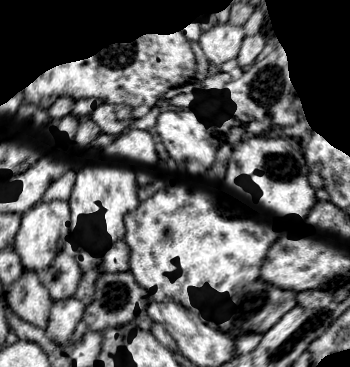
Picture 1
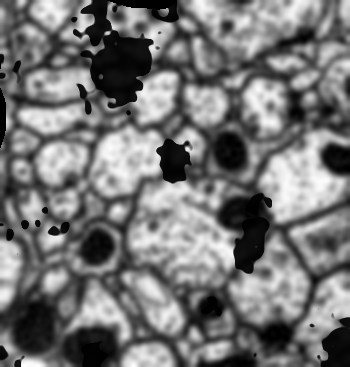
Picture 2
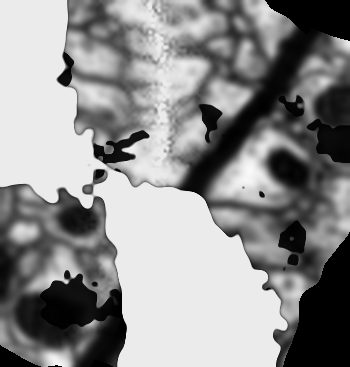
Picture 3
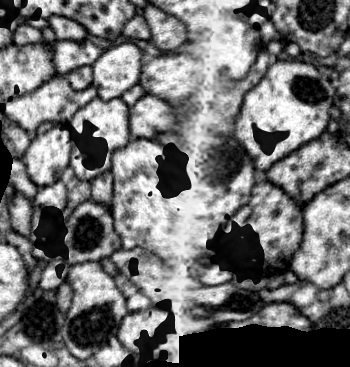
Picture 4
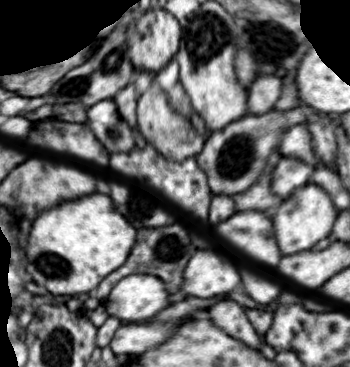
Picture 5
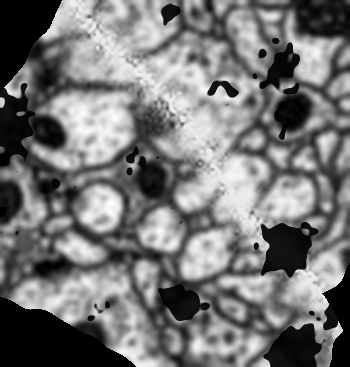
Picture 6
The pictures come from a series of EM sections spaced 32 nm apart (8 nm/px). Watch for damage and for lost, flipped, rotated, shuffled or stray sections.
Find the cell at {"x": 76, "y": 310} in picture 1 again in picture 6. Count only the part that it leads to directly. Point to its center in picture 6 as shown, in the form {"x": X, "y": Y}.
{"x": 327, "y": 142}

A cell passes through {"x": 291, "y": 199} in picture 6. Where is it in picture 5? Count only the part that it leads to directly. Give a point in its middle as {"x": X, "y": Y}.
{"x": 307, "y": 216}

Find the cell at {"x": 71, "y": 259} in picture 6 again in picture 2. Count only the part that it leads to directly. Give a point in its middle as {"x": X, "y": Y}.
{"x": 283, "y": 63}

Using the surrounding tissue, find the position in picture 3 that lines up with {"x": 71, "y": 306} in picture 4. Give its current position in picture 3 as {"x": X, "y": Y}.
{"x": 29, "y": 280}

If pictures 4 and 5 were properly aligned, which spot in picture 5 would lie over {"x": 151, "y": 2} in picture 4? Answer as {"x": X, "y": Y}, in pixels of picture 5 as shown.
{"x": 252, "y": 350}

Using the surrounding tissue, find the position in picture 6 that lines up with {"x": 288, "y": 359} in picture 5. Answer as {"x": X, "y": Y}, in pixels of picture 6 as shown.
{"x": 173, "y": 336}

